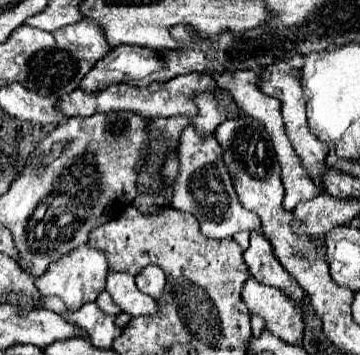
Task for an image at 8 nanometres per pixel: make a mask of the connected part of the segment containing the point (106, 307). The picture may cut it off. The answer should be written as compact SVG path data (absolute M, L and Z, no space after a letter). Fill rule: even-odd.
M102 290L102 292L98 294L96 304L98 304L98 306L100 306L100 310L104 310L106 314L114 314L114 316L122 314L122 308L112 300L112 296L110 296L106 290Z

